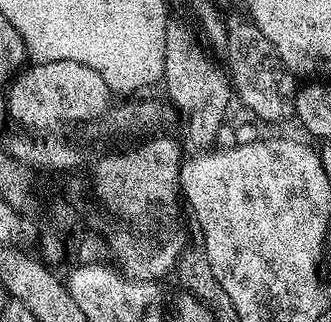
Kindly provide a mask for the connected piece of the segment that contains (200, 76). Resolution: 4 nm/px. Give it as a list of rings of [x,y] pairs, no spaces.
[[[176,22],[169,23],[166,34],[166,62],[162,85],[168,91],[174,107],[184,119],[184,136],[196,148],[204,148],[213,143],[216,131],[222,123],[220,107],[230,96],[230,84],[223,67],[215,68],[208,56],[192,41],[192,36]]]

